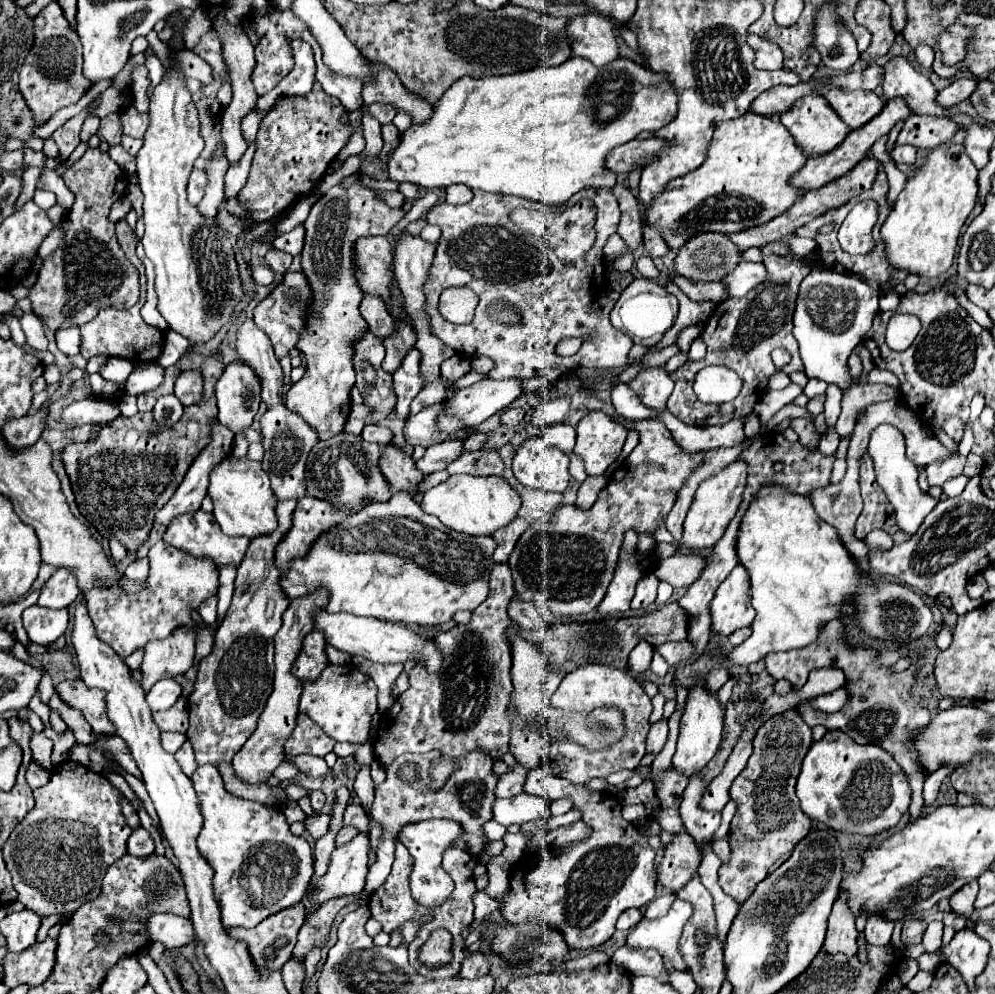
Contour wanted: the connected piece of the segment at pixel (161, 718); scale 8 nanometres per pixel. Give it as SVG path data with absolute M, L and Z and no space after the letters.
M182 696L172 708L164 712L152 712L154 722L160 726L164 732L186 732L188 730L188 708L186 708L186 698Z

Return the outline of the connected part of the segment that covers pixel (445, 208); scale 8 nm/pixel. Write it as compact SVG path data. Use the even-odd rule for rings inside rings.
M588 188L584 190L584 196L588 196L596 204L598 238L594 248L574 264L562 264L554 256L554 252L542 252L526 232L512 224L510 212L530 206L528 200L474 190L474 198L468 204L452 206L442 202L428 210L426 221L442 228L442 236L436 244L436 256L426 280L426 320L430 320L430 330L434 332L434 336L438 336L456 352L468 354L470 358L492 358L496 366L490 371L490 378L494 380L512 376L542 376L548 382L554 382L574 366L624 366L632 342L610 324L608 312L614 304L606 294L602 294L606 282L602 248L608 236L618 228L620 210L610 188ZM450 286L470 286L478 294L480 302L470 324L458 326L440 316L438 298L442 290ZM500 296L522 312L520 326L502 326L486 316L488 304L500 300ZM574 336L580 336L584 340L578 354L570 358L556 356L556 344L562 338Z

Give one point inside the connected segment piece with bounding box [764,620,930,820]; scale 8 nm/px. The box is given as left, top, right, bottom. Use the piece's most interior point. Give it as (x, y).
(881, 706)

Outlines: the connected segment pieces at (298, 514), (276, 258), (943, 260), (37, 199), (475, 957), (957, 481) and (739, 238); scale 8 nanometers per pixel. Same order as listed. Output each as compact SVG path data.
M304 496L302 500L298 500L298 506L294 510L294 526L276 548L278 570L284 570L292 558L304 556L308 552L310 544L314 542L314 538L320 536L320 532L336 526L338 520L348 518L356 512L358 510L354 510L354 512L340 510L338 512L324 500L316 500L312 496Z
M270 248L270 252L266 254L266 262L268 262L268 266L270 266L276 274L286 274L288 268L290 268L290 264L292 264L292 258L290 258L288 254L280 252L280 250Z
M946 142L928 152L920 170L908 178L882 226L888 262L918 276L936 278L952 266L958 234L978 200L978 170L962 144Z
M36 190L33 201L42 209L48 210L56 204L56 196L47 190Z
M474 952L474 954L466 956L458 976L462 976L462 978L478 978L478 976L484 976L484 974L488 974L488 958L484 954L480 954L480 952Z
M961 474L955 478L946 481L942 485L942 491L947 497L955 497L960 495L969 482L969 478Z
M866 156L862 162L858 162L858 164L852 168L852 172L844 174L842 178L838 178L838 180L834 180L834 182L828 182L824 188L806 192L806 196L802 196L802 200L796 200L796 202L794 202L794 208L788 208L786 212L782 212L782 216L776 216L774 220L770 220L770 224L760 224L758 228L748 228L748 230L742 230L742 232L738 232L738 234L730 234L728 238L736 244L738 252L746 252L748 248L762 248L762 246L766 246L766 244L770 244L770 242L778 242L778 240L782 240L784 236L794 234L798 226L808 224L810 220L818 218L822 212L834 210L834 208L846 204L850 198L866 192L866 190L874 184L874 178L876 178L876 174L878 174L878 164L880 164L880 162L878 162L876 158Z

